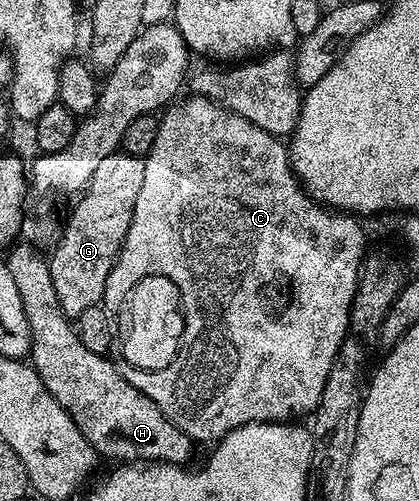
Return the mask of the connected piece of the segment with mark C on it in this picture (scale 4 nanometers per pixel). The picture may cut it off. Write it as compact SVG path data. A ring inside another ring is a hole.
M196 93L190 96L190 99L182 98L174 102L160 116L155 145L151 145L149 154L144 156L143 186L139 189L139 197L135 197L135 213L131 217L131 226L127 229L121 251L107 277L103 303L109 309L114 309L113 307L120 303L122 306L128 300L134 285L148 275L159 274L170 278L178 287L184 327L181 345L174 360L158 371L136 368L122 357L114 358L113 364L128 383L151 397L151 401L159 405L162 413L180 431L187 433L194 441L202 439L209 445L248 423L279 423L300 420L300 415L312 416L313 410L319 405L319 397L323 397L327 373L331 373L331 365L336 361L349 331L349 314L357 292L357 278L361 272L361 260L366 258L367 250L365 251L365 231L361 228L362 220L352 214L330 209L324 203L318 203L293 174L288 146L278 136L259 129L259 125L247 121L245 117L239 117L234 111L228 111L214 99L207 99Z

